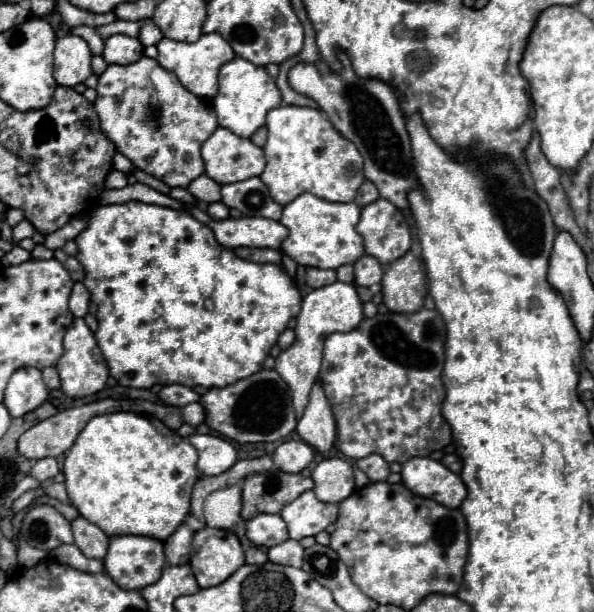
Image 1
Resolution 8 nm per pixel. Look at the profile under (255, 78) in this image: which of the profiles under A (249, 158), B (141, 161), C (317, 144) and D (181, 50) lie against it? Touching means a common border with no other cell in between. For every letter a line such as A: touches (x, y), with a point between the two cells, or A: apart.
A: touches (234, 132)
B: touches (214, 112)
C: touches (269, 111)
D: touches (218, 74)

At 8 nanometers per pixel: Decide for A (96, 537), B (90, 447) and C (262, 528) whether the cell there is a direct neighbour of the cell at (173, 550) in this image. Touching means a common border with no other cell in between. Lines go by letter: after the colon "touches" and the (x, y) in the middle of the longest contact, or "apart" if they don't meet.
A: apart
B: touches (173, 531)
C: apart

